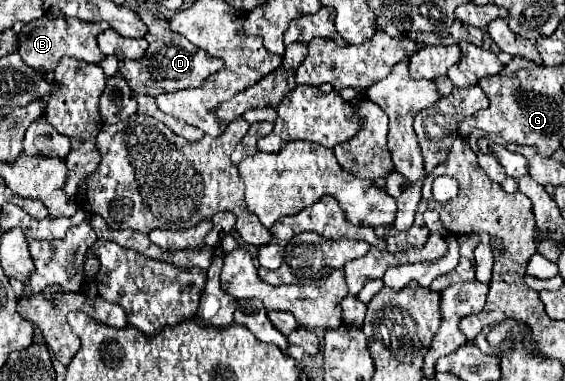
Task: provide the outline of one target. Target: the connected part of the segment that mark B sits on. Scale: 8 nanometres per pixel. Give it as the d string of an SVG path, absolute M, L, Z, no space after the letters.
M41 17L37 21L31 21L23 27L23 31L19 33L19 53L23 57L23 61L33 67L33 69L45 69L49 73L49 77L53 75L53 69L57 67L57 61L63 55L81 59L81 61L89 61L89 63L99 63L105 59L105 55L99 51L97 47L97 35L107 31L109 25L107 21L99 21L99 23L87 23L87 21L79 21L79 19L65 19L65 17Z

